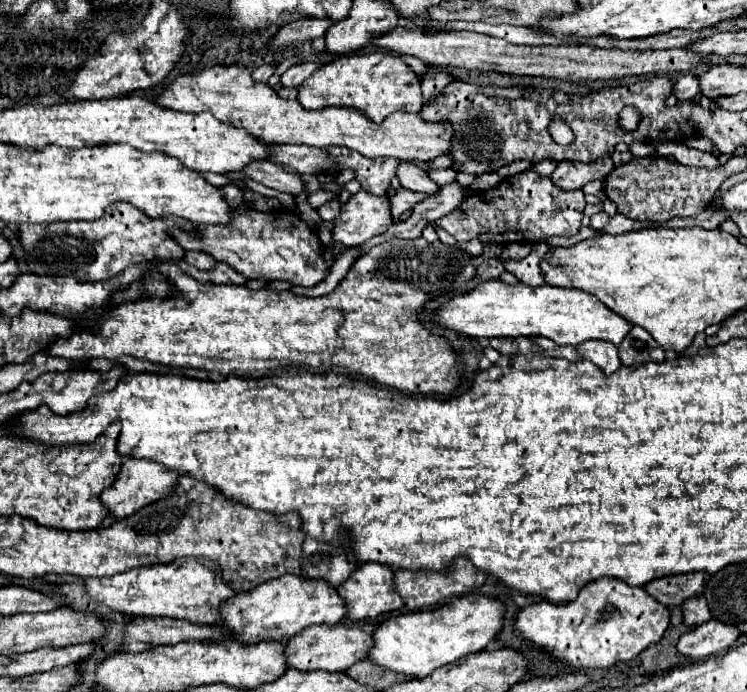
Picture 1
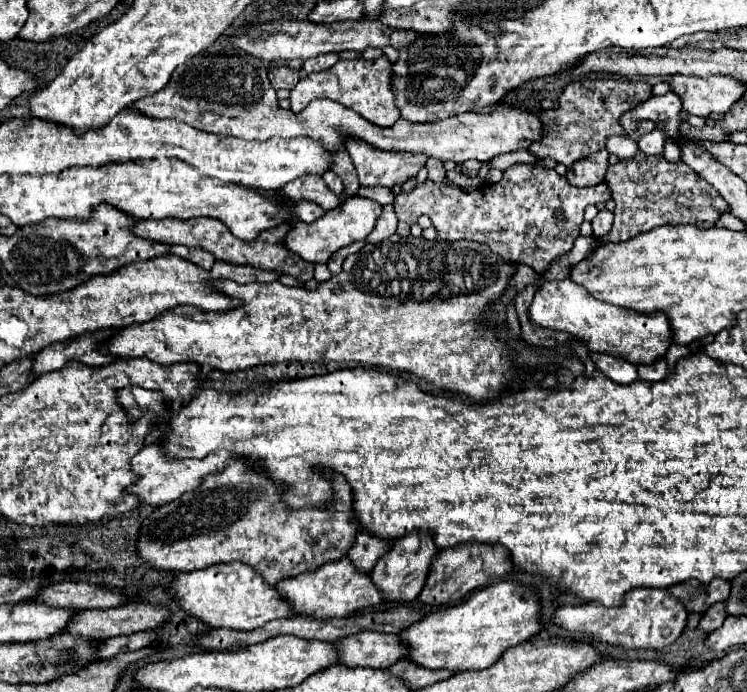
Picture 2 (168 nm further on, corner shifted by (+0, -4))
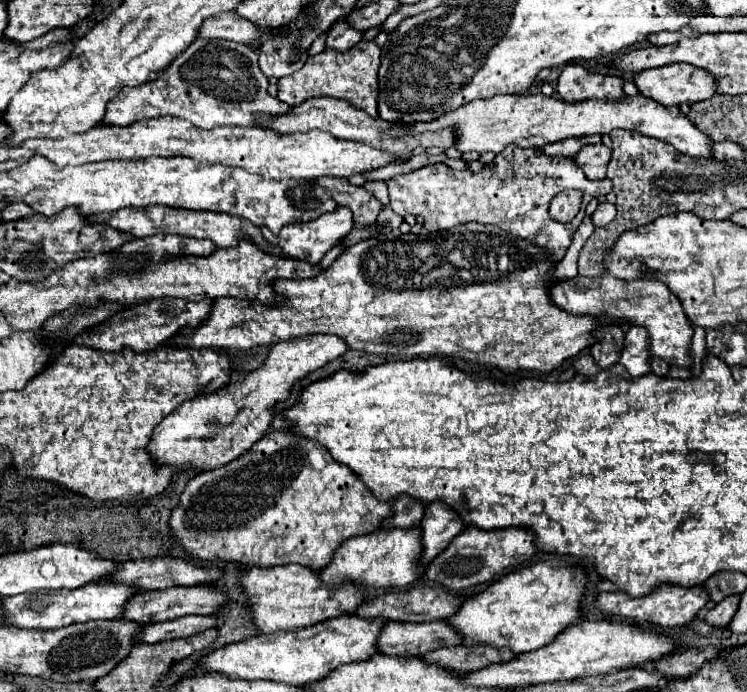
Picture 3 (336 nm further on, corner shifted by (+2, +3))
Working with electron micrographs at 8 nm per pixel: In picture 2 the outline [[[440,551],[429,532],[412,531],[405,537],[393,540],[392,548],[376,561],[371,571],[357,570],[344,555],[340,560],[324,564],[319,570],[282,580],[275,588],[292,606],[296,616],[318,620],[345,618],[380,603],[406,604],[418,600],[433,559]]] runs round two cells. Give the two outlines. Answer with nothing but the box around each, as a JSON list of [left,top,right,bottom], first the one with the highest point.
[[369,531,441,604],[275,555,386,620]]

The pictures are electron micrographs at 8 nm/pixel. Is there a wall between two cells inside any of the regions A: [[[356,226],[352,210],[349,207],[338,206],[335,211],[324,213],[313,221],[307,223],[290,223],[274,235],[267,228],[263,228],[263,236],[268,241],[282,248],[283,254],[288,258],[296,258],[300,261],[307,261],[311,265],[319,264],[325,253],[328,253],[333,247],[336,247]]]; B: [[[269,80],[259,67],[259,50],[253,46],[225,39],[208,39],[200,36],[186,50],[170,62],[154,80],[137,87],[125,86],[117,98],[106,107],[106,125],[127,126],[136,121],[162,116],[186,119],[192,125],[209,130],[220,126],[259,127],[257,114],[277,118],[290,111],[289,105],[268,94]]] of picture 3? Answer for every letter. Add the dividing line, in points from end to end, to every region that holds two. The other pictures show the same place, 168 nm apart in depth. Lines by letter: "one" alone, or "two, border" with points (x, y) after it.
A: one
B: one

